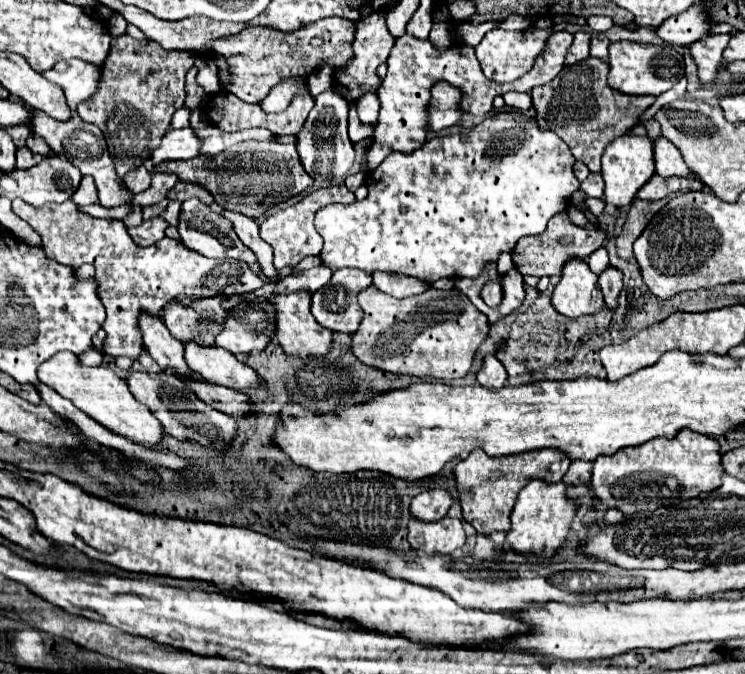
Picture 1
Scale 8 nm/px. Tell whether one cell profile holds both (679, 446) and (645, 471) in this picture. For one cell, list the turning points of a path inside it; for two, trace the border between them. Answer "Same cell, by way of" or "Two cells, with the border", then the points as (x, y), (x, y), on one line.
Same cell, by way of (660, 458)

